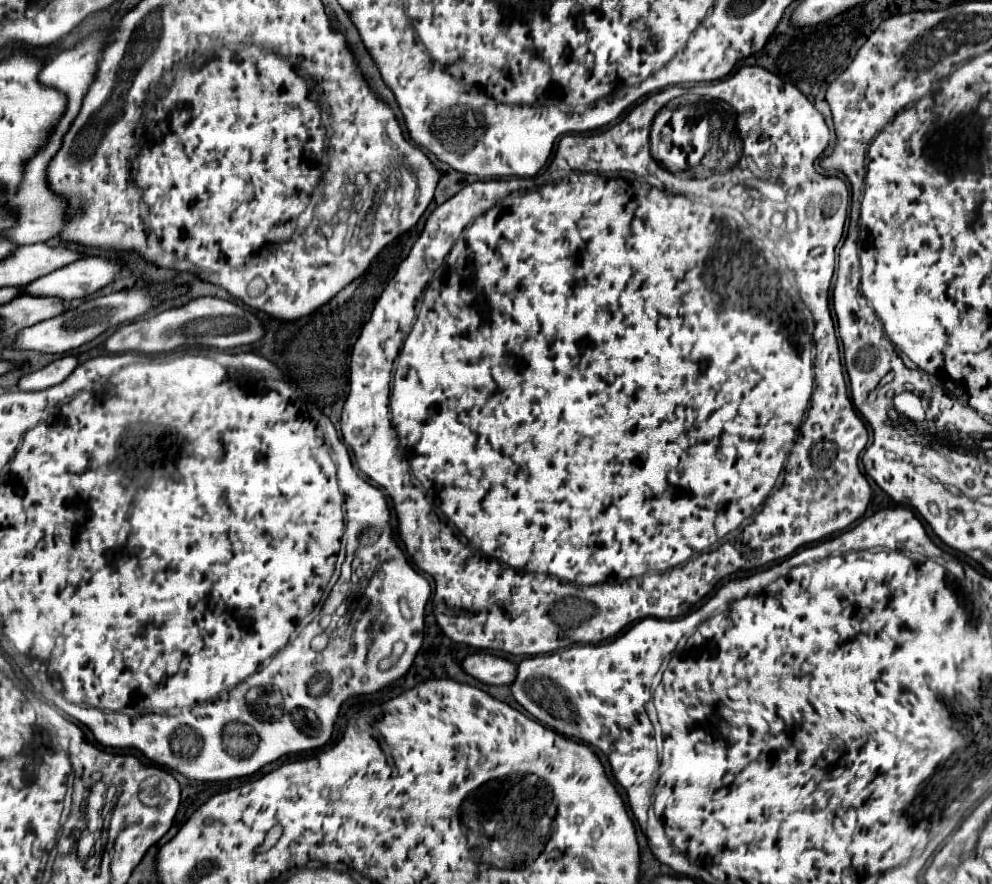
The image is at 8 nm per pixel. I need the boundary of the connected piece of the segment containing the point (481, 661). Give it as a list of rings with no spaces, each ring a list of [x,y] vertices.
[[[472,653],[464,657],[462,669],[486,685],[510,685],[516,677],[516,665],[490,653]]]

